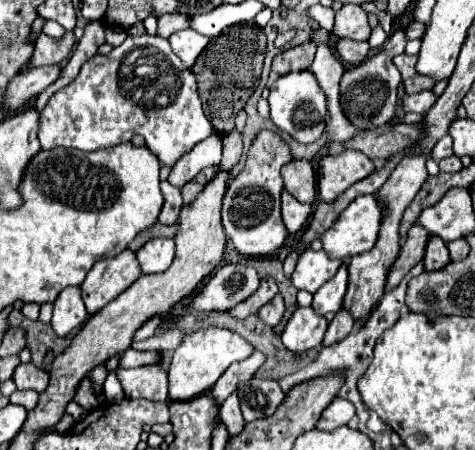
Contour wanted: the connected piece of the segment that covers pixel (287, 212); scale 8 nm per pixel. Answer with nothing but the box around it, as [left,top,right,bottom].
[282,192,312,234]

